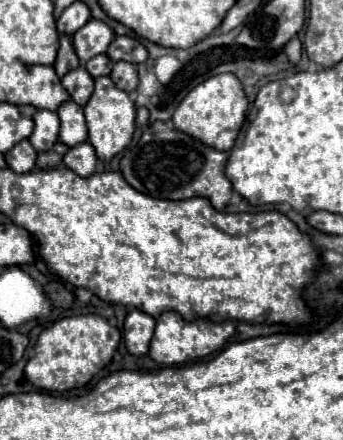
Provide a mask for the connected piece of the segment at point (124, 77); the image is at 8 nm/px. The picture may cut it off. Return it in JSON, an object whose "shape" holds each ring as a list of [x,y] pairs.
{"shape":[[[117,61],[113,71],[111,71],[111,79],[115,81],[115,85],[127,93],[133,93],[139,85],[139,77],[137,77],[137,69],[127,63],[127,61]]]}

